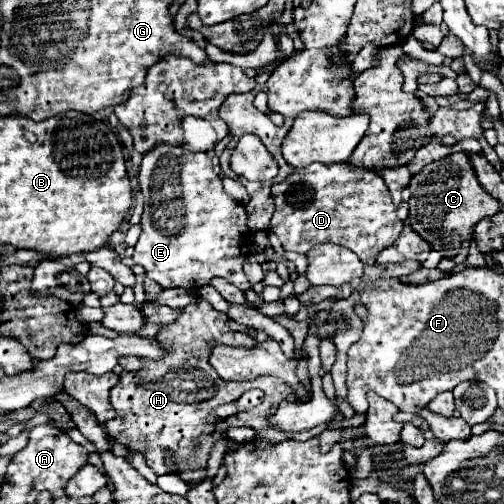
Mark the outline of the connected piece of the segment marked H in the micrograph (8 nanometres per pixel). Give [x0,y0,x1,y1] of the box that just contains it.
[104,300,292,474]

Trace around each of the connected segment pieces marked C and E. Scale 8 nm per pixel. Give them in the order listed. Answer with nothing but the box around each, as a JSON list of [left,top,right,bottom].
[[410,152,500,264],[132,144,252,290]]

